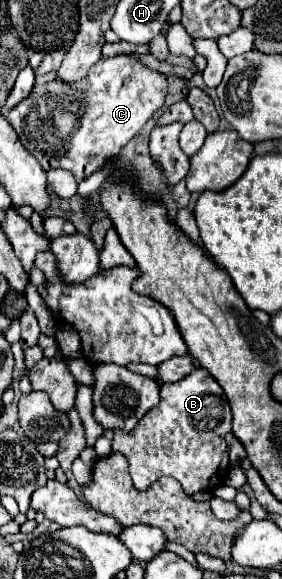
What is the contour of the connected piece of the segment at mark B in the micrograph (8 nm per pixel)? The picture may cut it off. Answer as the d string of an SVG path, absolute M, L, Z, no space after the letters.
M196 366L188 378L160 386L160 402L128 434L114 432L114 452L122 452L130 462L130 476L138 490L152 486L162 476L176 478L186 494L212 492L222 484L218 472L228 460L224 436L230 432L232 412L222 386L214 376Z

